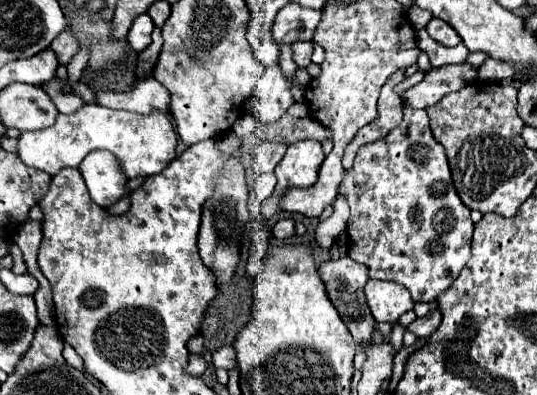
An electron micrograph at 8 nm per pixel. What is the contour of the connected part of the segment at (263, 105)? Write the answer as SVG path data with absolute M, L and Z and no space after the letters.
M279 65L265 67L255 85L255 93L259 97L257 119L263 123L277 121L295 103L291 95L291 81L283 75Z

